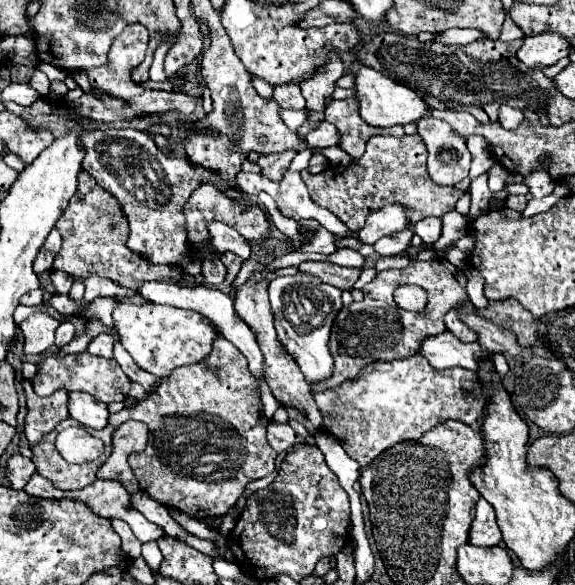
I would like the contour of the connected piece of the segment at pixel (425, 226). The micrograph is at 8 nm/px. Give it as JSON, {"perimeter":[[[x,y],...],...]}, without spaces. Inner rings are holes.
{"perimeter":[[[423,218],[417,224],[413,224],[413,232],[419,234],[425,244],[433,244],[441,236],[441,228],[443,228],[441,218]]]}

